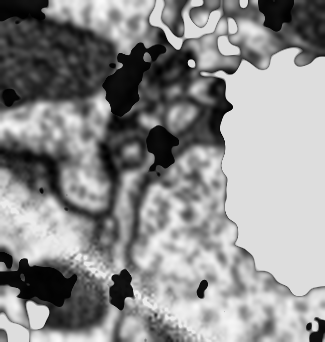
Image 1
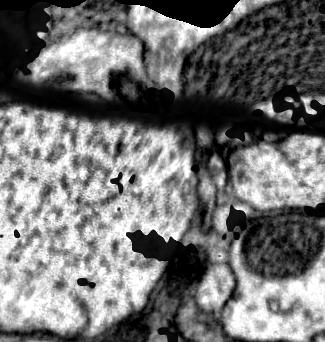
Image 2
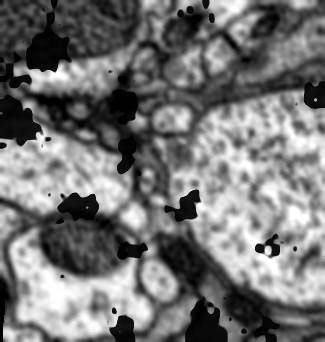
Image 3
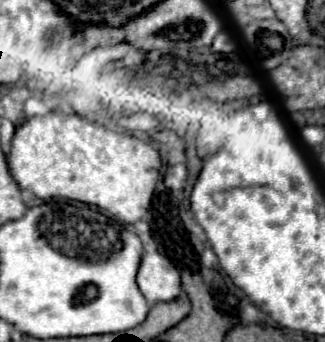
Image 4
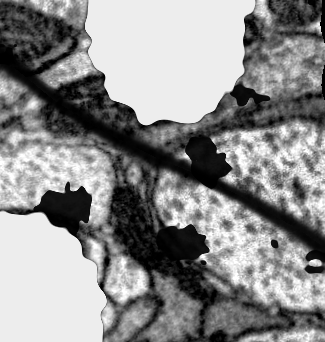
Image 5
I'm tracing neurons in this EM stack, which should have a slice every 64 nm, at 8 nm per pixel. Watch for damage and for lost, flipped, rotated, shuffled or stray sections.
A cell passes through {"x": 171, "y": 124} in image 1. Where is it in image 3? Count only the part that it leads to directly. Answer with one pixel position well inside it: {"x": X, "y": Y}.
{"x": 218, "y": 56}

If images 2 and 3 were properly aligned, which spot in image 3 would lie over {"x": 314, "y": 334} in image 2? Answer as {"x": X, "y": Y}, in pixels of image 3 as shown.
{"x": 66, "y": 331}

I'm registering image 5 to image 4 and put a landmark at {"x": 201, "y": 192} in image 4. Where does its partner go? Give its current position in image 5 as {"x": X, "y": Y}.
{"x": 158, "y": 190}

